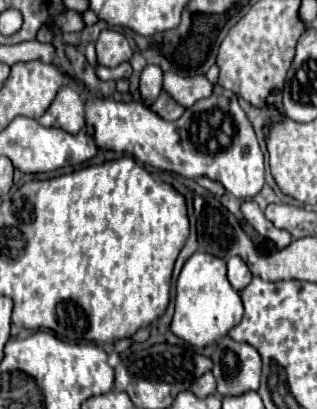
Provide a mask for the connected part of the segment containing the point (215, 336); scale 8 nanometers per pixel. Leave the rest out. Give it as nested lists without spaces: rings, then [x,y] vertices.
[[[195,252],[183,266],[177,280],[175,314],[171,320],[171,332],[195,348],[205,348],[215,344],[219,338],[227,336],[243,318],[243,302],[237,290],[231,288],[225,274],[225,260]]]

